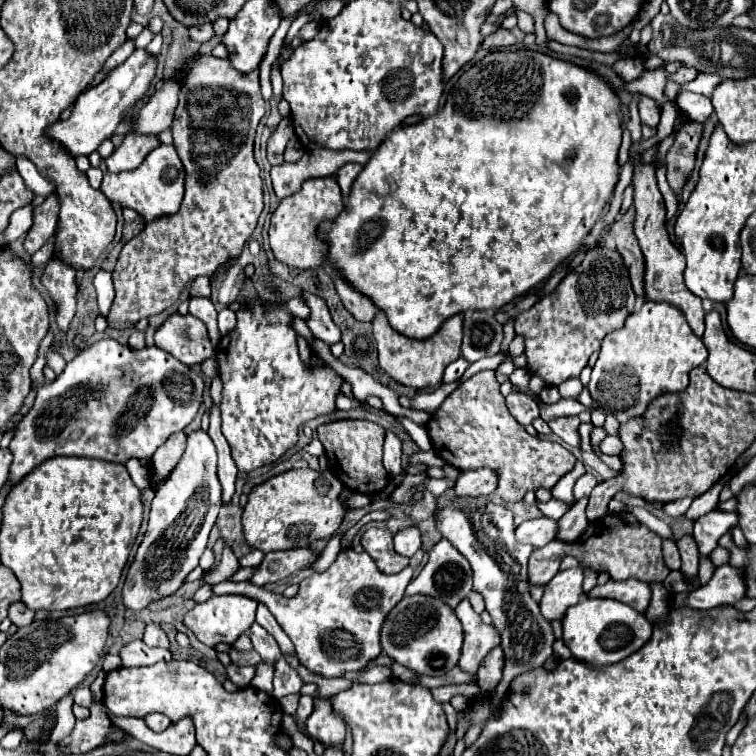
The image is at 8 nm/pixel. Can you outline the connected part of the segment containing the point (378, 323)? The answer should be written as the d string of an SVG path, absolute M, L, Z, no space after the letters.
M378 309L374 321L374 339L376 339L376 347L378 347L378 361L380 367L398 383L414 387L414 389L422 389L422 387L430 387L430 385L438 385L442 383L442 375L444 369L456 361L460 357L460 343L462 343L462 313L452 315L450 319L444 321L444 325L430 335L428 339L410 339L404 337L402 333L398 333L396 329L392 329L392 325L388 323L386 315Z

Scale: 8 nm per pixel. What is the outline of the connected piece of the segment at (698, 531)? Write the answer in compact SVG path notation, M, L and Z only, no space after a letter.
M712 511L694 521L694 539L698 543L700 555L708 555L718 539L728 533L730 525L738 525L738 515L735 512Z

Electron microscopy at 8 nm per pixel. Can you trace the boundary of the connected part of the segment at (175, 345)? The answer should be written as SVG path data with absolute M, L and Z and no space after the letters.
M172 315L166 323L164 323L164 327L160 327L158 331L156 331L156 345L160 347L160 349L164 349L164 351L168 351L170 355L174 355L176 359L180 359L182 363L186 363L186 365L200 365L202 361L206 361L208 357L214 357L214 347L212 347L212 343L210 343L210 339L208 339L208 331L206 331L206 325L198 319L198 317L194 317L194 315L186 315L186 317L182 317L182 315Z

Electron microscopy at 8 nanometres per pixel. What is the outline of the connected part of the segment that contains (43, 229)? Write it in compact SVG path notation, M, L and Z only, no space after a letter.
M48 195L46 201L34 209L34 225L26 235L24 249L32 255L36 253L56 231L58 223L58 199L54 195Z

